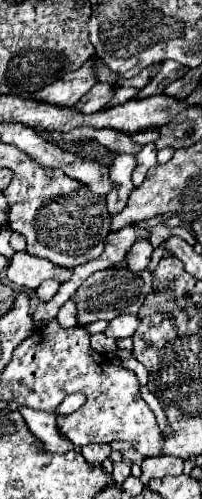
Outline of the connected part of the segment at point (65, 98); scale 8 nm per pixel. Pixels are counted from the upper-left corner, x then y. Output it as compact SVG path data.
M87 61L81 69L65 73L61 79L45 85L43 89L39 89L37 93L33 93L29 97L43 101L43 103L49 103L49 105L57 105L57 107L71 107L95 83L97 83L97 79L91 71L91 61Z

